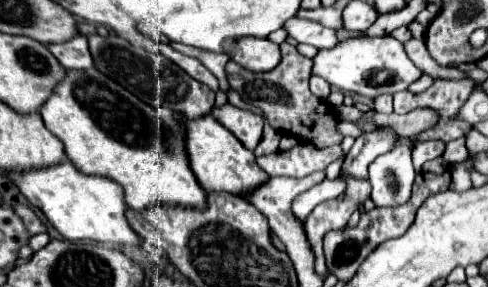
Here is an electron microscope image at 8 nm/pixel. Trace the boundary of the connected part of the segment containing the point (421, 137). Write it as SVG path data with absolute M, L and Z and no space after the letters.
M434 80L434 84L430 86L430 90L422 92L422 94L412 94L412 92L396 92L394 94L394 112L396 114L408 114L416 108L430 108L438 114L438 124L434 124L432 128L416 134L416 136L410 136L410 140L414 144L420 144L420 142L428 142L428 140L442 140L442 142L450 142L450 140L456 140L456 138L462 138L466 136L472 126L470 124L458 124L458 112L462 108L462 104L468 100L472 92L472 80L460 80L460 82L452 82L452 80Z

